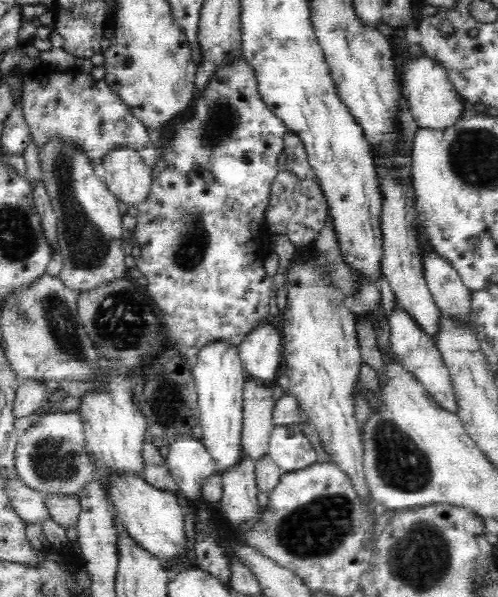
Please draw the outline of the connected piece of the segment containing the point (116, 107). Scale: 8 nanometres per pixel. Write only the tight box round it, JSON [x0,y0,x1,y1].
[22,65,149,169]

